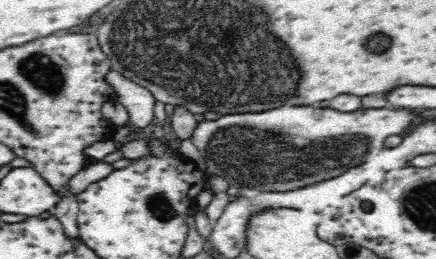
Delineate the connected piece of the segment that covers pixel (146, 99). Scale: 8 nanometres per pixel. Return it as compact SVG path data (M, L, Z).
M109 70L108 81L116 90L118 102L127 109L133 125L145 128L155 120L155 98L149 90L121 78L114 70Z

